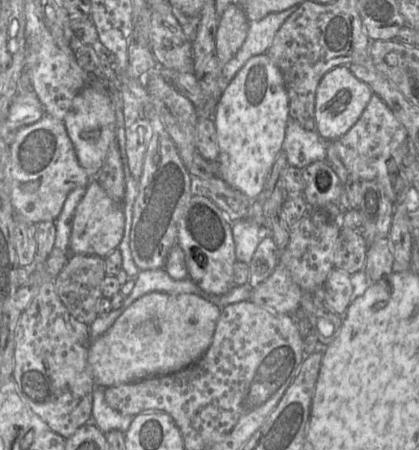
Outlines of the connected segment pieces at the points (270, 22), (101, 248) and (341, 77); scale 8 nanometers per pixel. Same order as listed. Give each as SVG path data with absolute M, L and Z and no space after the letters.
M295 4L281 12L270 13L257 21L249 21L246 39L237 53L225 64L218 78L218 87L224 92L228 84L253 56L264 54L271 46L284 21L299 7Z
M90 180L72 222L68 251L70 255L96 255L105 258L118 248L123 237L125 216L121 203L114 201L96 180Z
M340 65L328 71L316 89L315 123L317 133L328 141L342 137L358 121L372 94L370 87L357 79L347 65Z

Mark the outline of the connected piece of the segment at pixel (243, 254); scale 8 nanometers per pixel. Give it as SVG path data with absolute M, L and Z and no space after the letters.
M246 218L232 222L232 235L237 261L249 263L260 240L270 236L270 232L266 227L259 226L253 219Z

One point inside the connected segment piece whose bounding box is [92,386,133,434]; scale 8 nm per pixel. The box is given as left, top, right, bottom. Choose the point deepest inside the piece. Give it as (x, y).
(104, 417)

